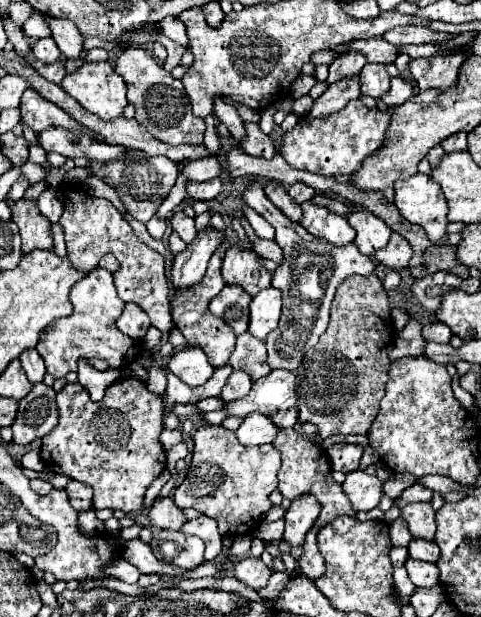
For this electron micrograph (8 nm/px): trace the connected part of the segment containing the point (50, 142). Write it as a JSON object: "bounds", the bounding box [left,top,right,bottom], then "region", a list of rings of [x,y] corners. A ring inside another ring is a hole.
{"bounds":[36,126,124,162],"region":[[[52,126],[50,130],[42,130],[42,134],[36,134],[38,142],[44,150],[48,152],[58,152],[66,158],[90,158],[90,160],[100,160],[108,162],[124,154],[124,146],[110,146],[104,142],[92,140],[84,132],[74,132],[66,130],[64,126]]]}

